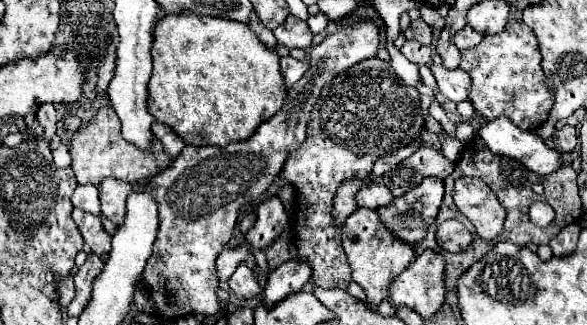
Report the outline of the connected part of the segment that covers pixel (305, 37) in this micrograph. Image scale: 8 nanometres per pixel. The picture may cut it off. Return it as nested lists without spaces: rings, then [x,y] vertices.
[[[287,16],[287,20],[275,28],[275,38],[277,44],[287,46],[289,50],[293,48],[309,48],[313,42],[313,34],[307,26],[307,22],[295,18],[295,16]]]

